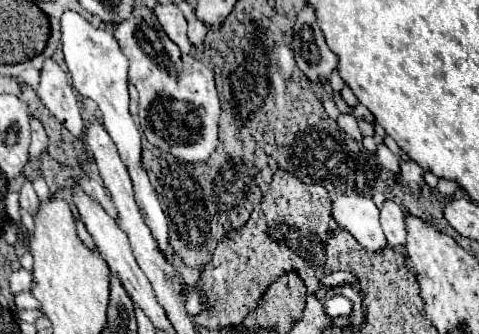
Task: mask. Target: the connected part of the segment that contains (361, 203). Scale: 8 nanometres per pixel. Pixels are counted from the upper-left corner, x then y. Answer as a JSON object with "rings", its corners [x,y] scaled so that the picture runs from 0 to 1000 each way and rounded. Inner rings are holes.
{"rings":[[[714,584],[693,608],[693,650],[722,680],[760,746],[772,751],[797,751],[810,734],[789,644],[793,632],[772,590]]]}

